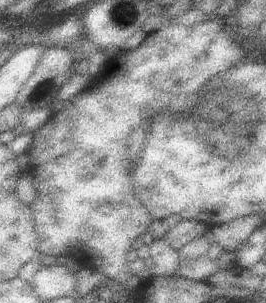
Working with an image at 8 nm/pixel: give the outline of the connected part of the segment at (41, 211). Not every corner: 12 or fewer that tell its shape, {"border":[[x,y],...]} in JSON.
{"border":[[168,20],[33,133],[39,252],[110,280],[151,216],[128,140],[248,59]]}

